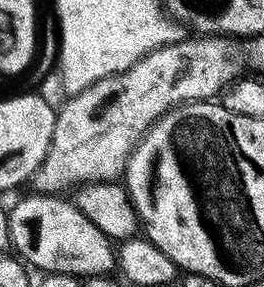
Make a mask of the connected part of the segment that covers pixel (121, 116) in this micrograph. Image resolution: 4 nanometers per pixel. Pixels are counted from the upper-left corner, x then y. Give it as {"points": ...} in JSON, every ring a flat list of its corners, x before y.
{"points":[[183,36,178,42,158,46,125,72,97,80,80,94,70,95,58,107,53,136,47,146,47,154,43,157,43,165,33,175,34,189,40,194,62,195,67,192,63,190,70,191,89,182,116,181,124,173,125,163,139,139,166,110,182,106,185,102,218,99,223,91,244,73,243,62,235,55,235,46,231,43,234,41,223,36,190,37]]}

